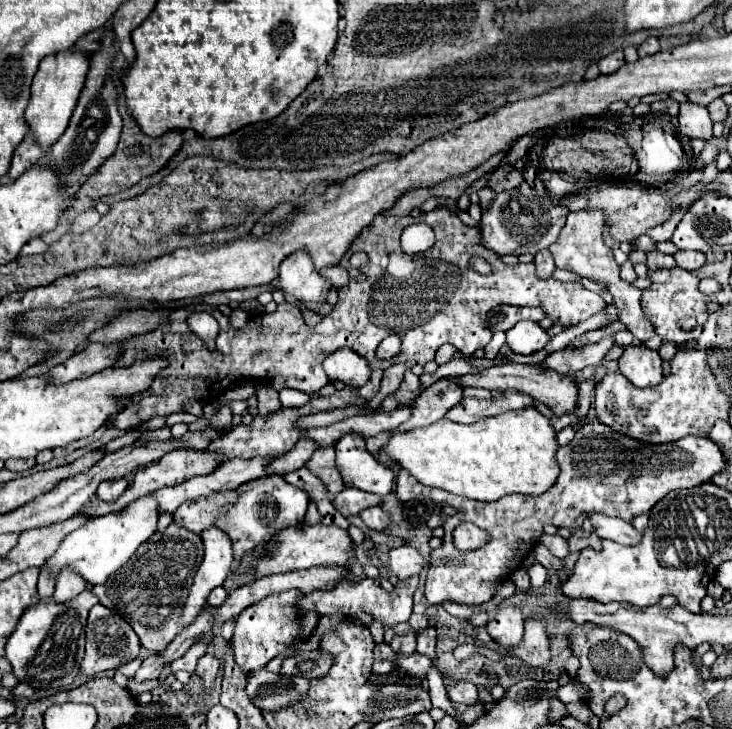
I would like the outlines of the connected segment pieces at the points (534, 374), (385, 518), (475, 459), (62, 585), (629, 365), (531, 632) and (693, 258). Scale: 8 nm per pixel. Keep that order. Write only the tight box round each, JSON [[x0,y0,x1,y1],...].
[[459,364,579,416],[359,506,391,532],[385,406,561,502],[53,568,87,602],[619,344,663,388],[501,618,549,666],[673,250,707,270]]

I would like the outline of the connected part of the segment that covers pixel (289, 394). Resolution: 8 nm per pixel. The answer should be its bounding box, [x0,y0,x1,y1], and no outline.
[279,390,311,406]

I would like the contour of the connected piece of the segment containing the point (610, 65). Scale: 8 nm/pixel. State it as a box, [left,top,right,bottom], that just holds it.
[599,50,625,74]

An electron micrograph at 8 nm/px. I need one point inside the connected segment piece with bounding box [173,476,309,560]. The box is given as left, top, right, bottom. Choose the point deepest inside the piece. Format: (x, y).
(255, 512)

